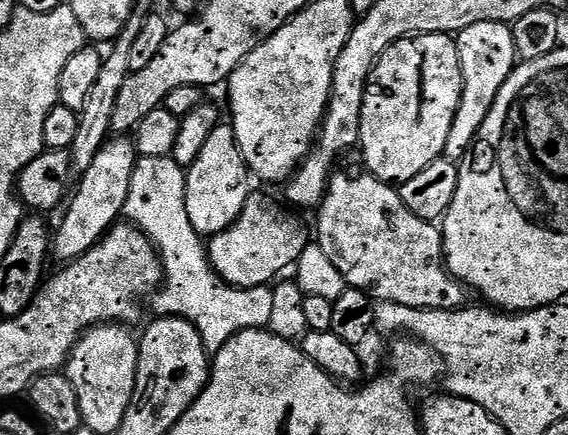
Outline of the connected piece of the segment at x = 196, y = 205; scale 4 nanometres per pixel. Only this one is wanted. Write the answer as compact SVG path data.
M220 123L215 128L205 147L201 147L201 155L197 155L186 174L187 193L183 198L189 211L189 223L193 223L195 230L204 238L210 239L225 231L243 214L249 192L249 170L230 124Z

